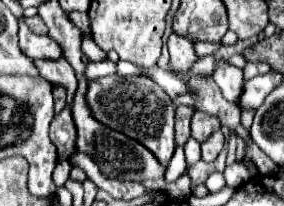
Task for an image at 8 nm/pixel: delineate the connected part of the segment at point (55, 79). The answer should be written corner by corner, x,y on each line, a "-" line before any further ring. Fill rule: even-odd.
60,58
60,60
34,60
34,64
36,64
36,68
44,80
48,80
54,86
66,88
66,94
68,94
66,106
70,106
74,92
76,92
76,84
78,84
72,66
64,58

